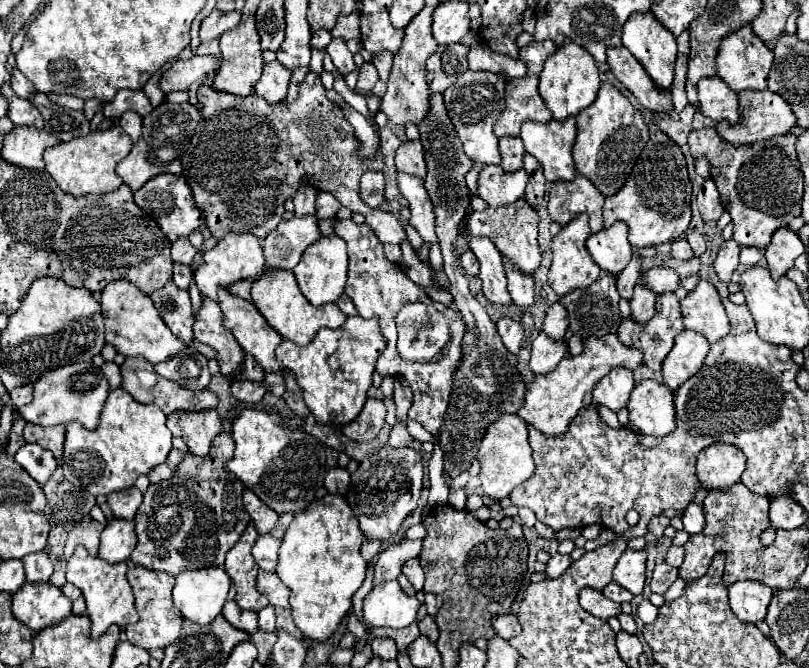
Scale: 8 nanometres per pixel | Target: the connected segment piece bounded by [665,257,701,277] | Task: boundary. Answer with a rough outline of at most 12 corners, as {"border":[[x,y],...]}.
{"border":[[699,257],[689,261],[667,259],[665,265],[677,267],[681,277],[699,273]]}

